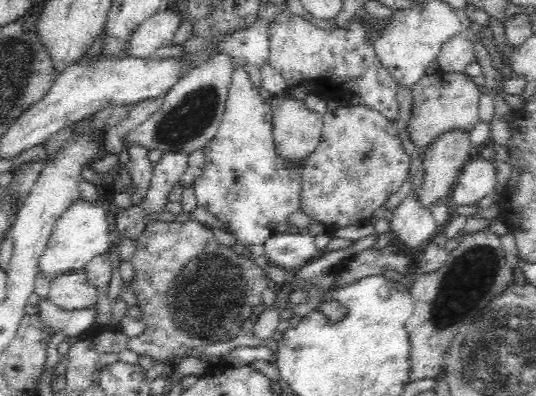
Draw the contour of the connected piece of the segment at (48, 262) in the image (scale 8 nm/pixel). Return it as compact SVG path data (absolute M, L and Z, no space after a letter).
M83 200L74 202L69 211L58 219L48 237L46 247L38 257L36 273L40 273L52 283L55 279L82 270L92 259L108 252L111 243L108 234L109 224L103 204L98 205Z

